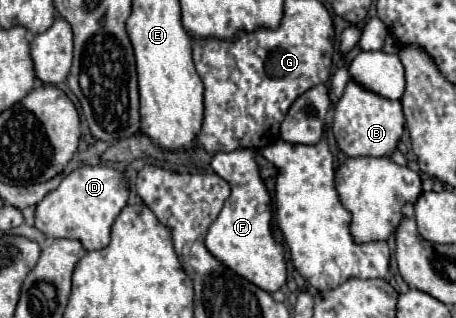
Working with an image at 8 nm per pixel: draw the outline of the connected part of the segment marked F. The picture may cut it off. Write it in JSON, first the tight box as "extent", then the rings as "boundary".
{"extent":[206,148,286,292],"boundary":[[[240,148],[234,152],[218,152],[212,160],[212,170],[230,182],[232,194],[226,200],[222,212],[212,222],[206,234],[208,252],[228,266],[234,274],[246,278],[266,292],[276,292],[286,284],[286,262],[282,248],[272,238],[272,206],[270,194],[258,174],[258,166],[254,162],[254,154],[250,148]]]}

